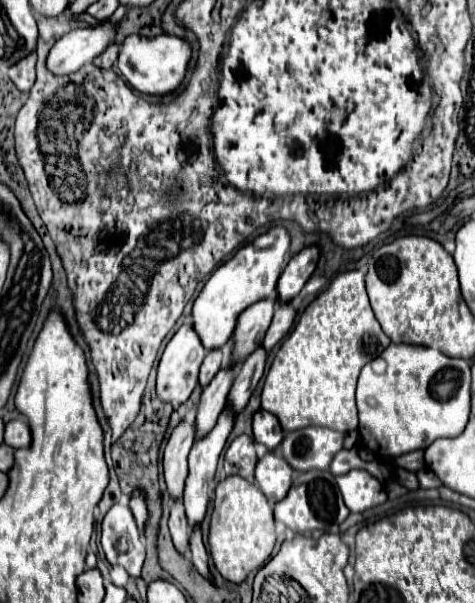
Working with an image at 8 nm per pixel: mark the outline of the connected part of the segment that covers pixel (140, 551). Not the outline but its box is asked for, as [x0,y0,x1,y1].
[101,503,145,579]

